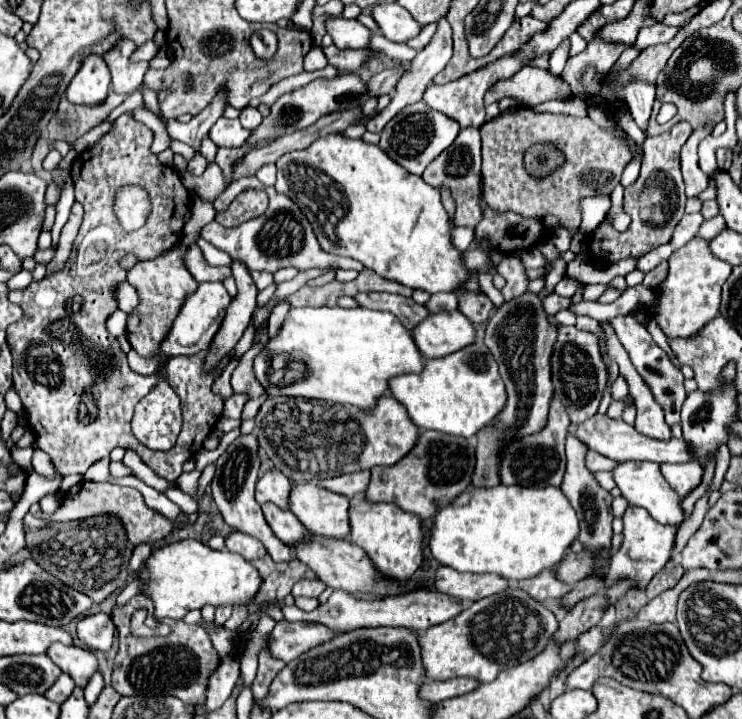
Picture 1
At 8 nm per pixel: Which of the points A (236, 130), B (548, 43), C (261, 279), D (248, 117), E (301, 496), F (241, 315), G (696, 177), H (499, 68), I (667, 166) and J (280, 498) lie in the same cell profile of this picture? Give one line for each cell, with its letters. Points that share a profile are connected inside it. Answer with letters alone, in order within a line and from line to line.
A
B H
C
D
E
F
G
I
J

